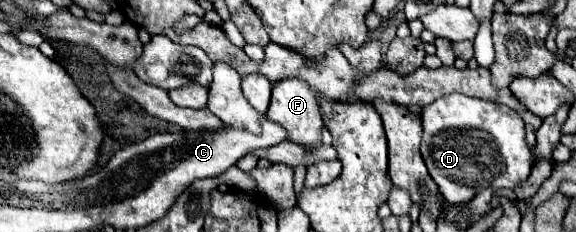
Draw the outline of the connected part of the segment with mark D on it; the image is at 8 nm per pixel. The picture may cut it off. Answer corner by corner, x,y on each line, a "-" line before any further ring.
454,92
424,106
420,118
422,118
422,128
424,128
420,152
432,180
438,184
438,190
446,198
446,202
450,204
466,202
488,186
514,188
518,182
530,176
532,154
528,152
528,144
524,140
524,120
512,108
506,108
504,104
494,104
490,100
472,98
472,96

